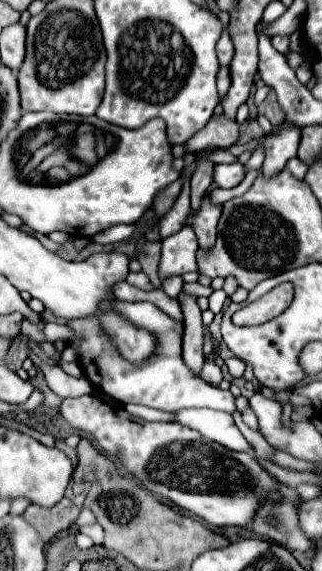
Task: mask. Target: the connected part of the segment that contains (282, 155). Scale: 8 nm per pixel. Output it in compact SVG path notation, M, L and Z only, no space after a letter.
M286 126L274 136L262 136L258 140L252 140L250 144L234 144L224 150L237 157L242 152L253 152L256 146L262 146L266 152L266 160L262 164L262 176L276 176L276 172L284 170L286 162L296 156L298 142L300 142L300 128Z

